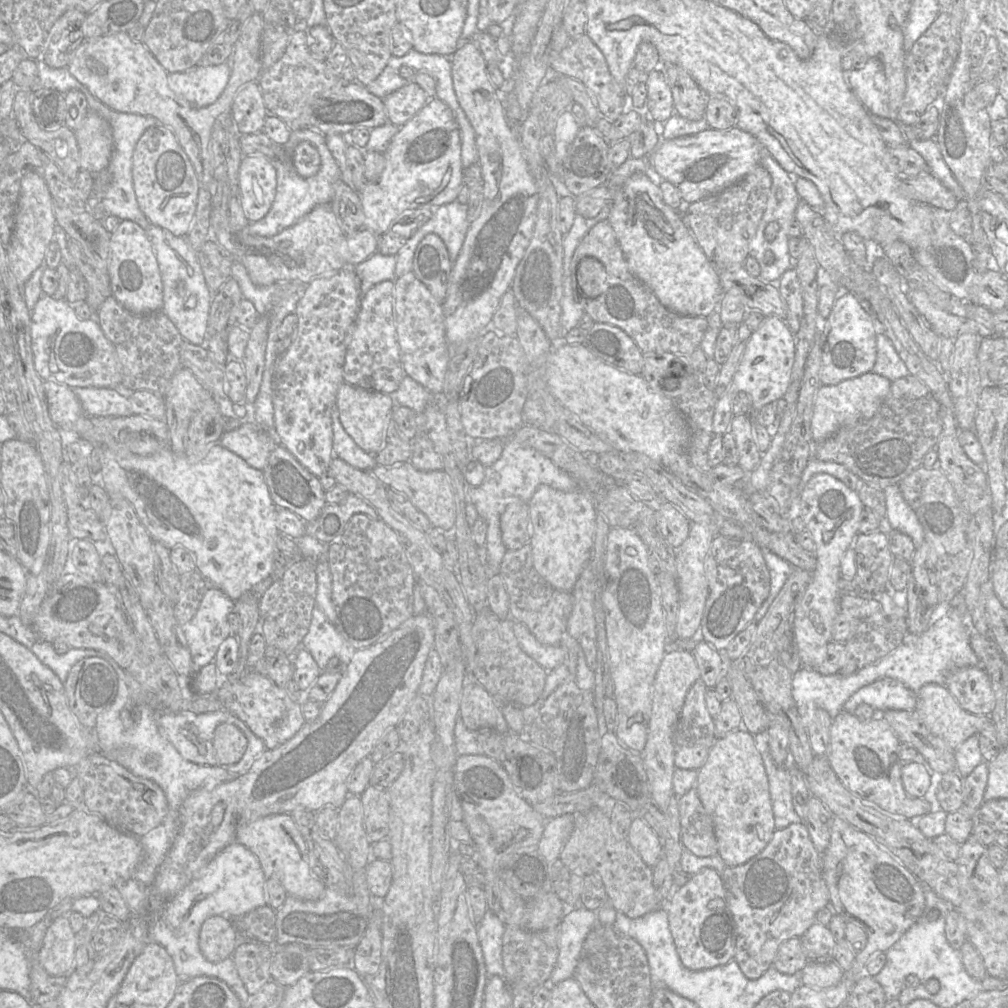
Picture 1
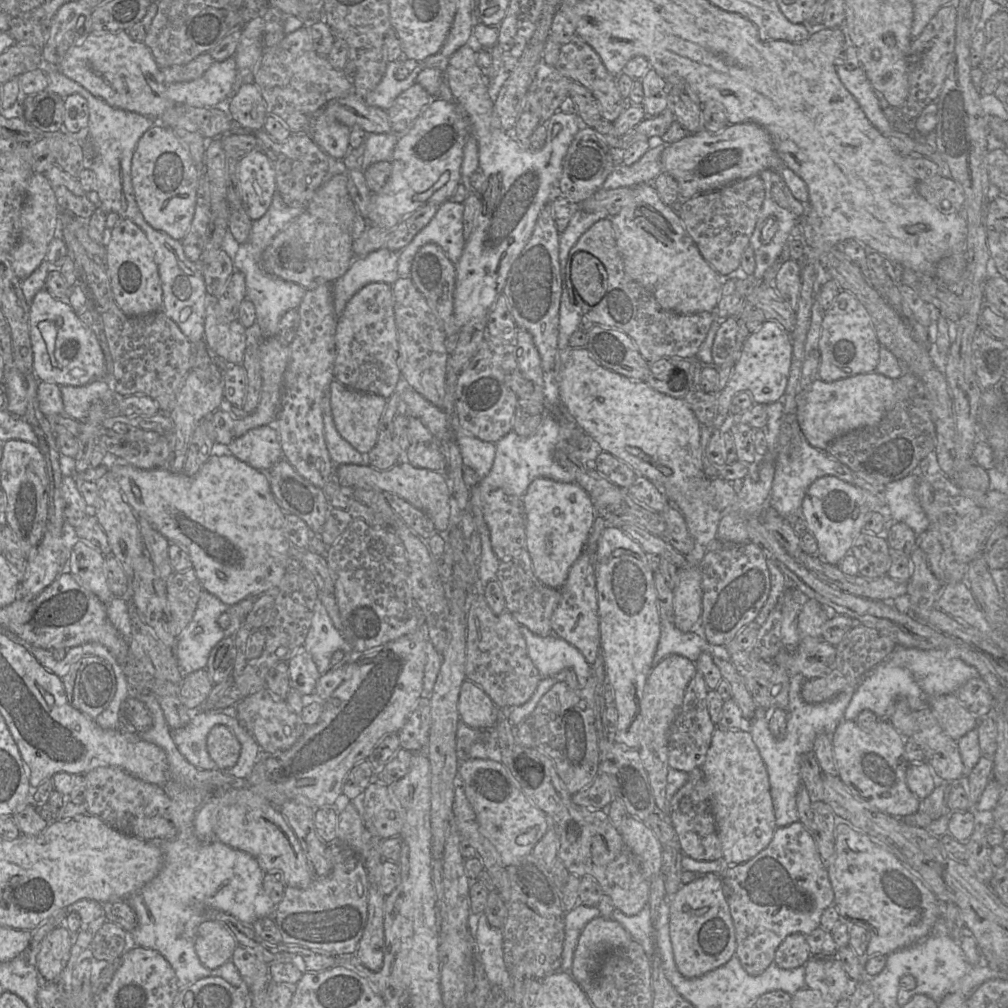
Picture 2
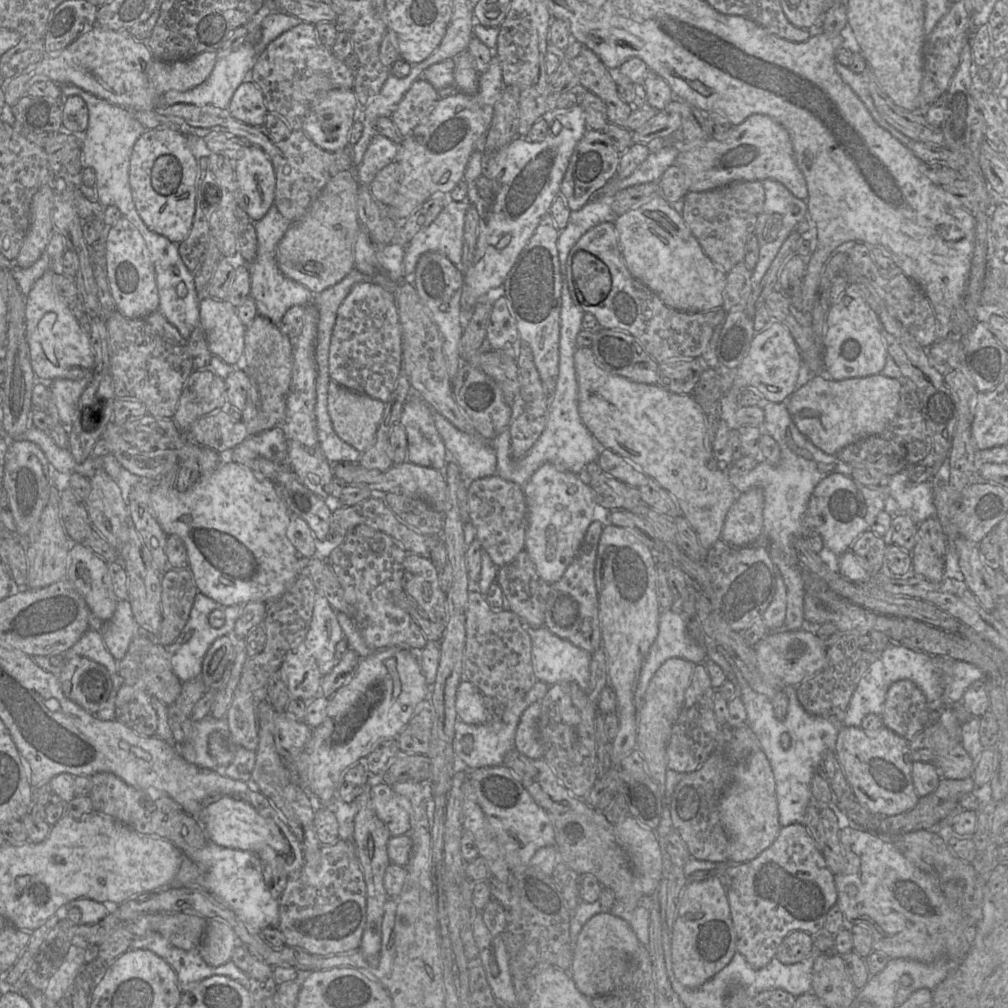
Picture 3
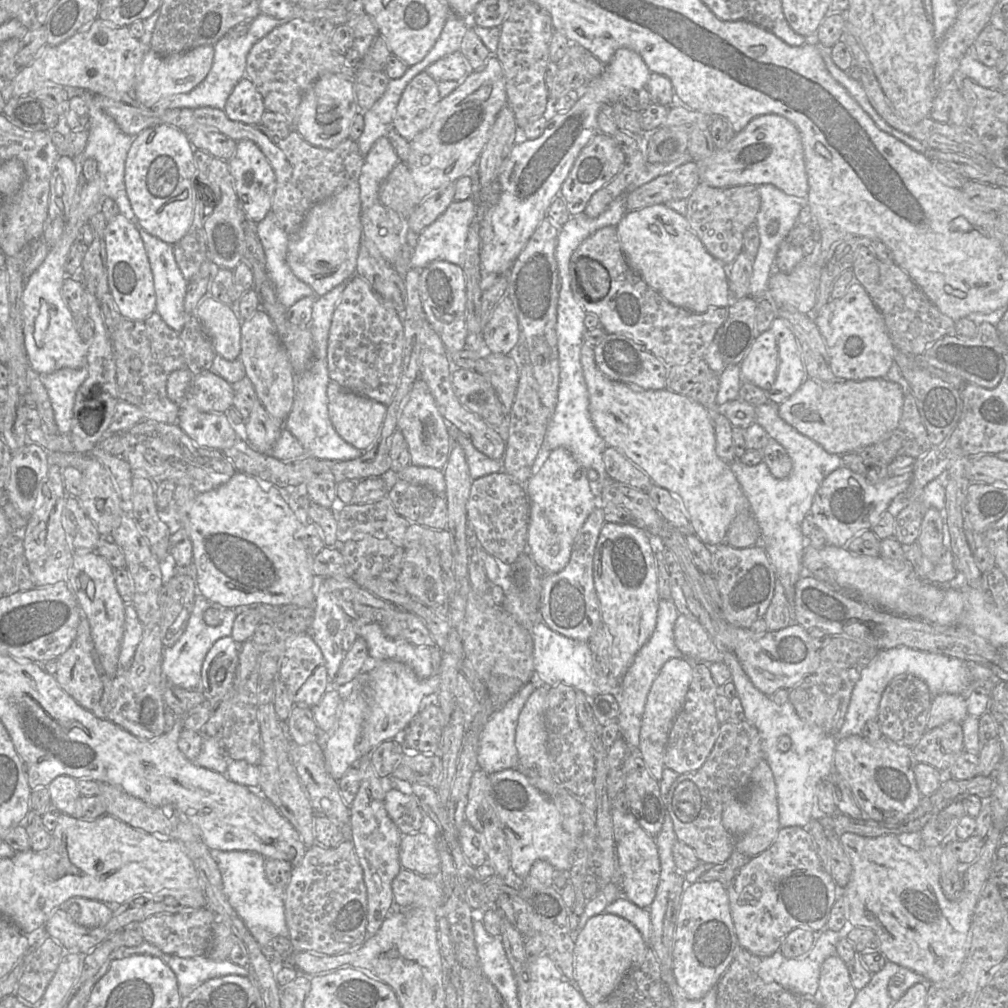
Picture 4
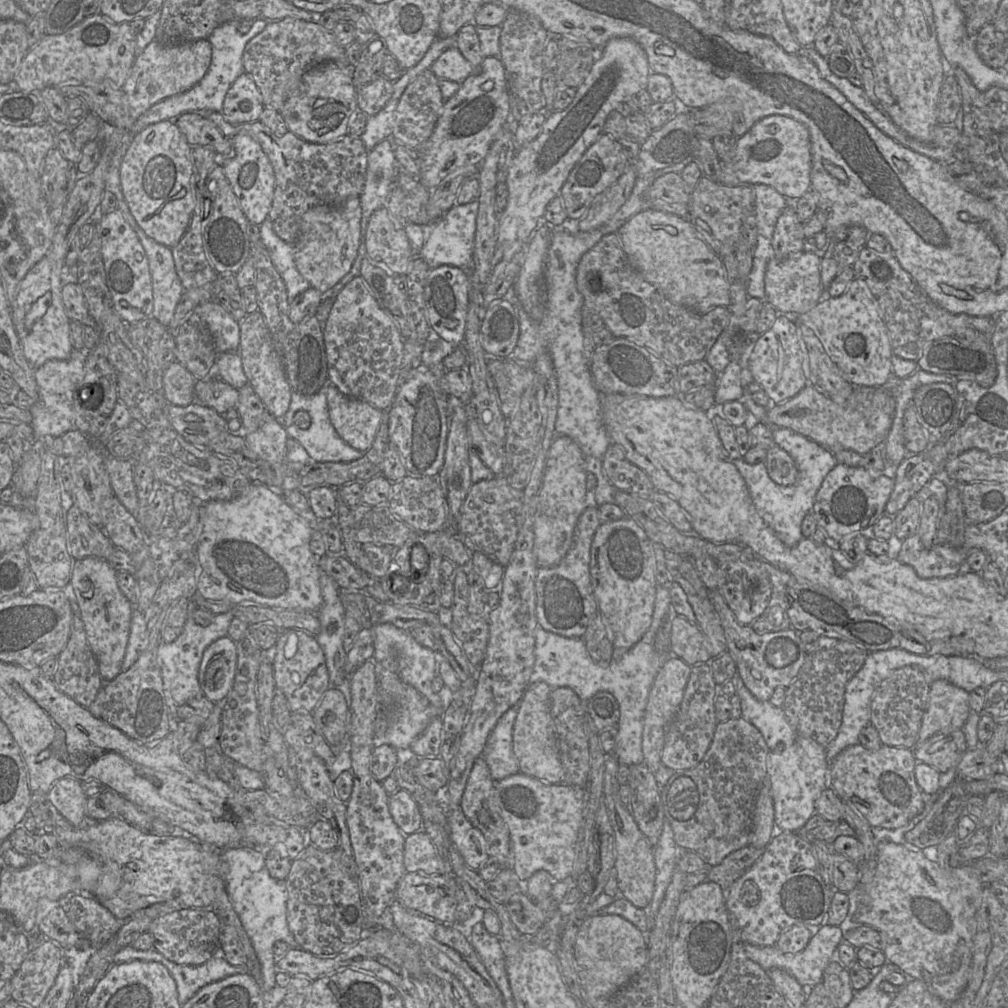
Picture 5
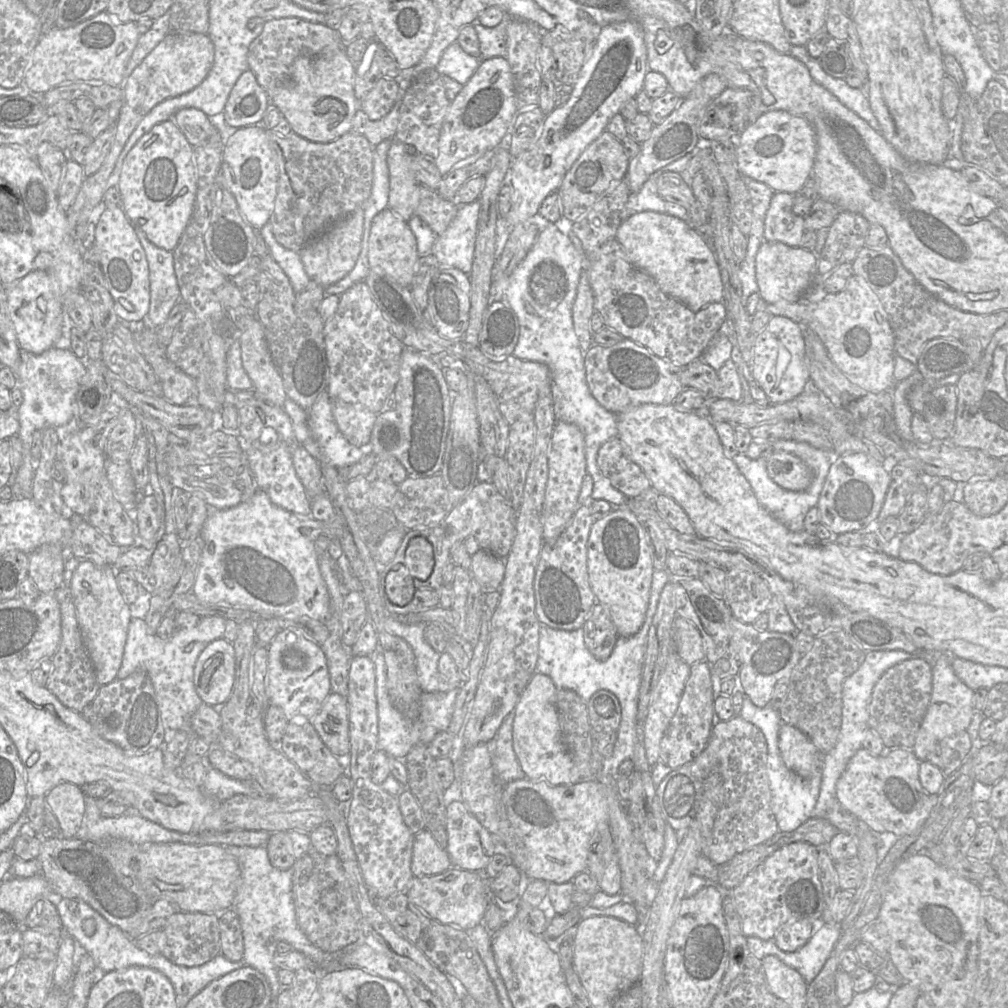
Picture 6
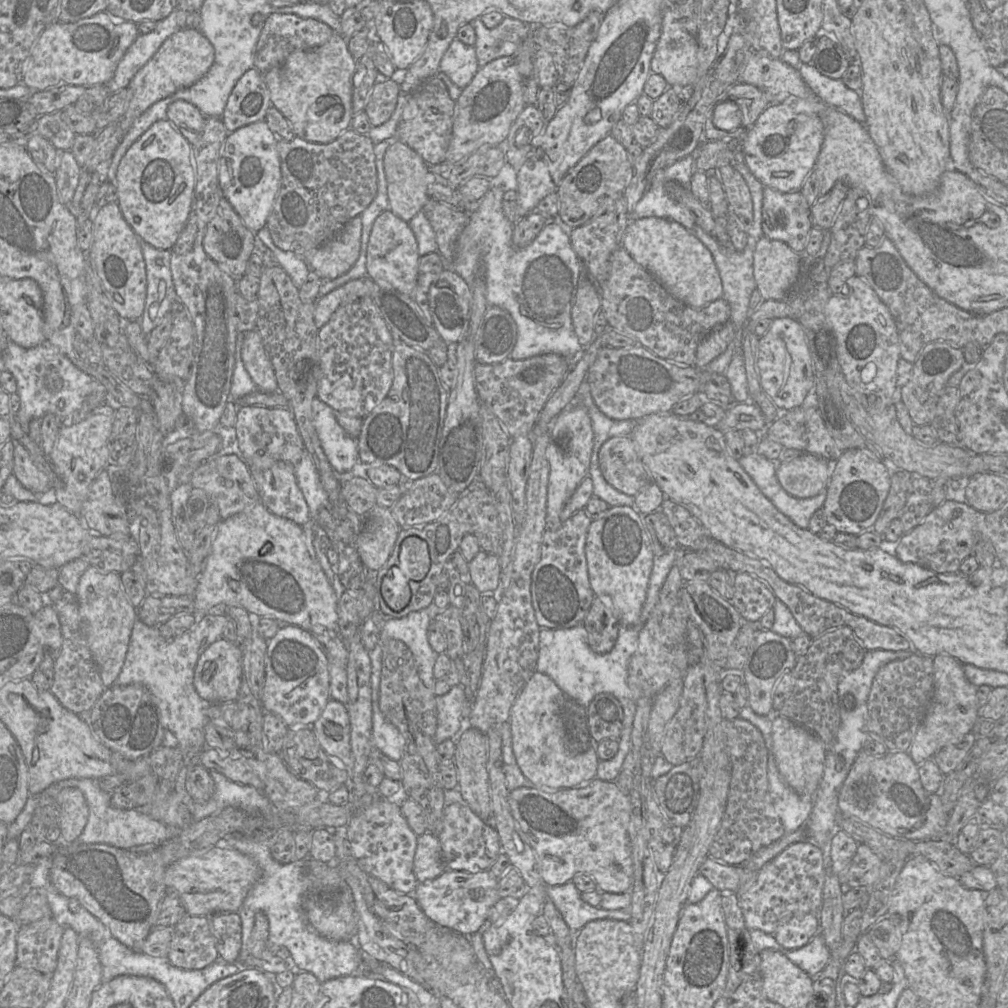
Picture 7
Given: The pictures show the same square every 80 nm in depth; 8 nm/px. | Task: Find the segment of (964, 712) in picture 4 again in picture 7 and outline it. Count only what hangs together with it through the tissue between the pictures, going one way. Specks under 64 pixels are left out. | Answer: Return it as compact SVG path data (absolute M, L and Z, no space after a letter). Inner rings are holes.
M940 653L933 656L934 689L933 695L911 746L908 750L913 761L920 766L931 759L944 746L955 742L972 732L978 716L977 686L966 677L963 664L955 657Z

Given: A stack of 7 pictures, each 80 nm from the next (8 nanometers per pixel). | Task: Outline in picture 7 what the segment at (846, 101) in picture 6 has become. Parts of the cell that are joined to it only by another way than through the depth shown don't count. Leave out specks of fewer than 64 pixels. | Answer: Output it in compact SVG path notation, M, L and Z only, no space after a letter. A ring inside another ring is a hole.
M785 50L780 59L796 69L807 86L827 104L865 125L866 115L860 93L848 89L841 79L822 75L814 65L805 64L795 50Z

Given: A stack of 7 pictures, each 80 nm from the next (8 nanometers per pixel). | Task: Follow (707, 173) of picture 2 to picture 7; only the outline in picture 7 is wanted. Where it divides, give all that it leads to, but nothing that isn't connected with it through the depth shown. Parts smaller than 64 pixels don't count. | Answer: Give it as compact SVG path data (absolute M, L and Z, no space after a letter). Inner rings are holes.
M789 97L783 103L768 106L742 138L742 152L750 172L764 185L783 193L801 191L810 172L815 168L824 141L824 125L812 112L812 103Z

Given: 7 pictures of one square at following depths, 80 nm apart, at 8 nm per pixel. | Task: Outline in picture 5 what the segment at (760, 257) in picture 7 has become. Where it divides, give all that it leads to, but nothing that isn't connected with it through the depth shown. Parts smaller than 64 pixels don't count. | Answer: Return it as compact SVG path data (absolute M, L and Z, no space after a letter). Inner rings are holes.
M802 251L785 260L770 259L765 271L765 300L779 314L799 316L814 308L826 295L821 281L821 257L814 252Z

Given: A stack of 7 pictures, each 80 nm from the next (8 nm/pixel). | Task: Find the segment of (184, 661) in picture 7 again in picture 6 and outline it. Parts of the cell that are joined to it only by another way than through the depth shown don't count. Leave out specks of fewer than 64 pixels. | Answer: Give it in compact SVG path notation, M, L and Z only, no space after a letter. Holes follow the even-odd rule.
M141 609L131 619L124 655L117 678L124 679L137 671L145 672L154 687L161 706L164 727L172 731L186 731L193 735L191 717L203 703L194 685L197 659L208 644L224 638L227 620L221 616L204 616L193 628L177 629L168 640L151 634L142 618Z

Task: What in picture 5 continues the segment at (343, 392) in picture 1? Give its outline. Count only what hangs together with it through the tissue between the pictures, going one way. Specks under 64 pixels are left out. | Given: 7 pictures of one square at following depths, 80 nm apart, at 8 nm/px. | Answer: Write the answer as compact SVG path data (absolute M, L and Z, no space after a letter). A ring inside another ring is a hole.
M332 384L328 386L327 402L331 423L340 437L351 447L367 451L384 412L363 400L344 395Z

